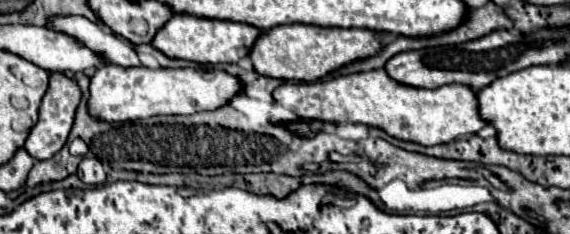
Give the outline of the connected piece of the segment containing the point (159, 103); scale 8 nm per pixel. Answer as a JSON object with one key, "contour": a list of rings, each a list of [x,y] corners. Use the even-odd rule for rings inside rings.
{"contour":[[[102,64],[96,68],[94,76],[90,78],[90,98],[88,98],[88,114],[96,120],[104,122],[128,122],[128,120],[142,120],[158,114],[194,114],[202,110],[216,110],[224,106],[232,96],[240,92],[240,80],[236,76],[230,76],[226,72],[218,70],[202,70],[202,68],[132,68],[132,70],[120,70],[120,66]]]}

